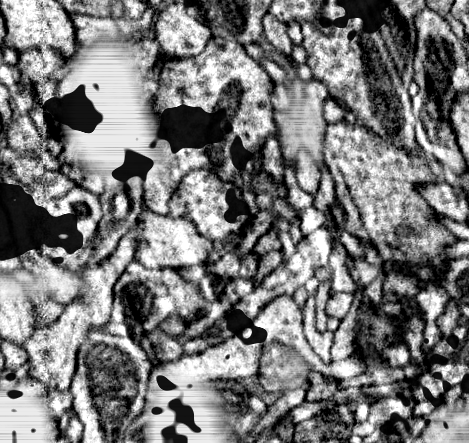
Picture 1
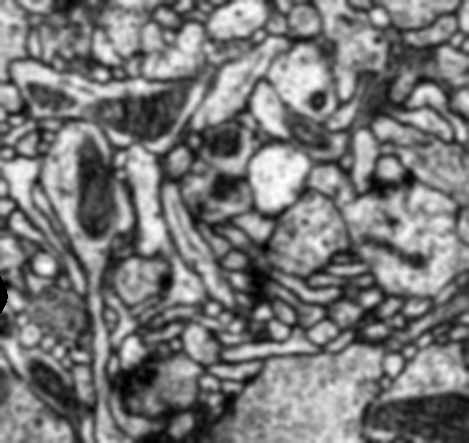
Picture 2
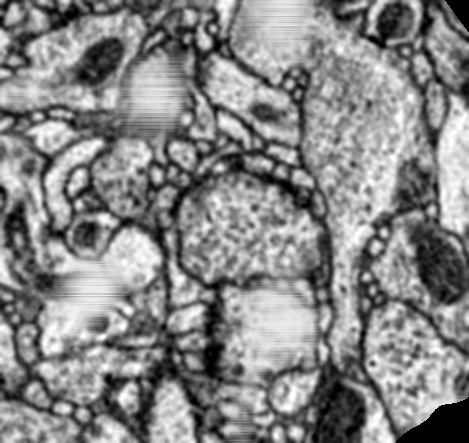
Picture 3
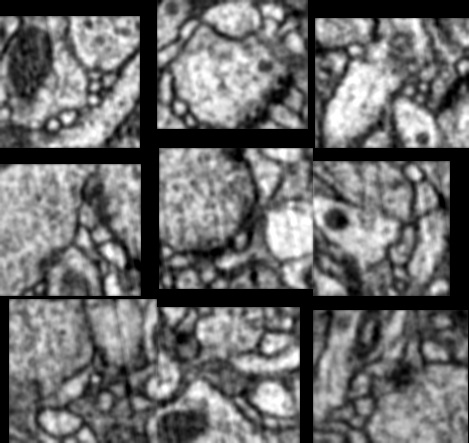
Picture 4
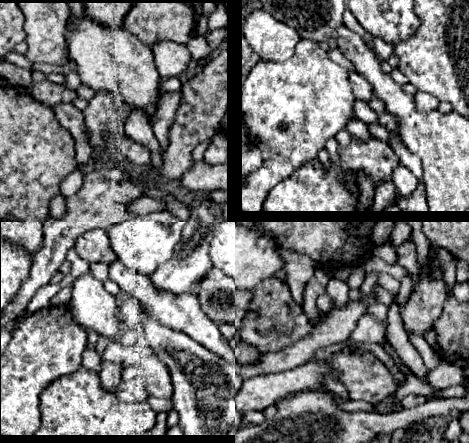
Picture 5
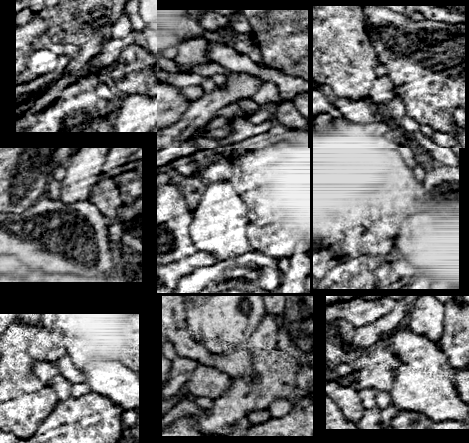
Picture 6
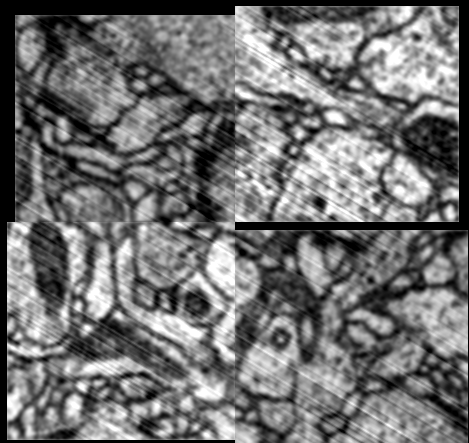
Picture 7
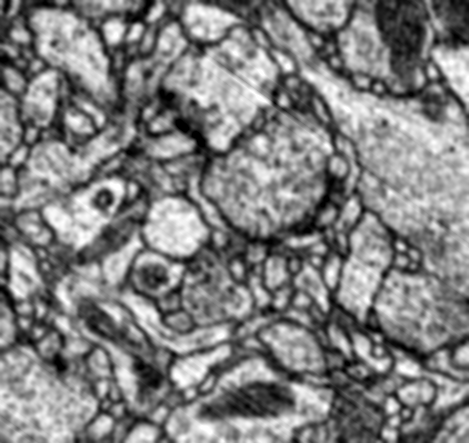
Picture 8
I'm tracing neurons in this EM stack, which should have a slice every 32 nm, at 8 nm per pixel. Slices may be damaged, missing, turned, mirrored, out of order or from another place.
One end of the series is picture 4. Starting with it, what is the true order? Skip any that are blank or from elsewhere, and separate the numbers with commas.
4, 3, 8, 7, 5, 2, 6, 1

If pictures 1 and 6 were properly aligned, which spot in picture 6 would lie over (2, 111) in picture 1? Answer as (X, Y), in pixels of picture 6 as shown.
(332, 394)

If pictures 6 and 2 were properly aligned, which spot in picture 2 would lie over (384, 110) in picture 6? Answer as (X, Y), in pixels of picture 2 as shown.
(399, 345)

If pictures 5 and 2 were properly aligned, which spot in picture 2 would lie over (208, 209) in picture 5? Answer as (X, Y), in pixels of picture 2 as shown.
(332, 151)

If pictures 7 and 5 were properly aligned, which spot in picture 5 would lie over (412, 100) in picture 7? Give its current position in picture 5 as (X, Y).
(348, 5)

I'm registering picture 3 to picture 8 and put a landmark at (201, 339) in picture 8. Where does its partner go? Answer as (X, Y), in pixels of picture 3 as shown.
(85, 152)

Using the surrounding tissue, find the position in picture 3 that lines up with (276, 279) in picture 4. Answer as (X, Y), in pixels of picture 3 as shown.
(114, 211)

